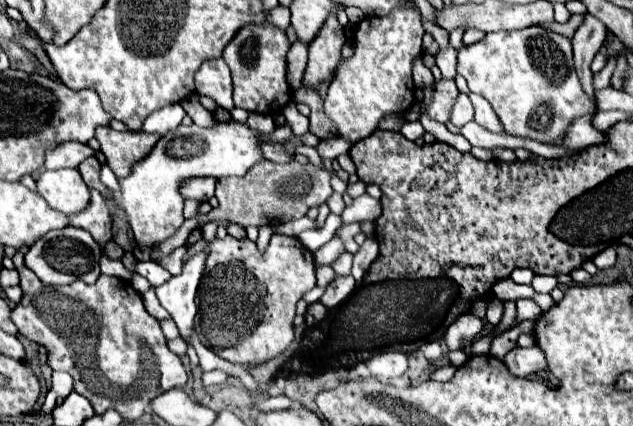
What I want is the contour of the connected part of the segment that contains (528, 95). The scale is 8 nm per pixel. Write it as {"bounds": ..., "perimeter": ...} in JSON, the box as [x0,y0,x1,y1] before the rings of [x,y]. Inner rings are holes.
{"bounds":[456,27,596,145],"perimeter":[[[542,27],[488,33],[482,41],[458,51],[456,71],[468,81],[472,93],[490,101],[508,135],[558,145],[574,119],[596,111],[574,71],[570,39]]]}

